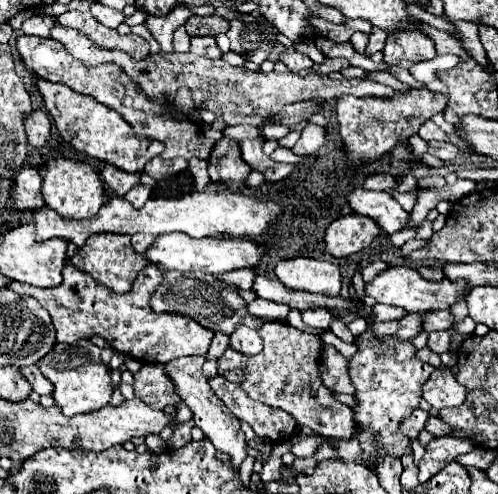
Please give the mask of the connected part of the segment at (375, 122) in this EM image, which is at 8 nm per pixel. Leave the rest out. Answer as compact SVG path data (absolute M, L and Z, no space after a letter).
M410 87L408 91L396 91L392 97L354 97L342 95L336 105L340 135L348 149L348 161L370 161L378 159L400 141L406 141L410 135L418 133L432 115L440 111L440 93L428 89Z

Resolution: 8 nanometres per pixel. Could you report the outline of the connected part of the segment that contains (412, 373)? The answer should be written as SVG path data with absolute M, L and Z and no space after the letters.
M368 327L360 337L356 337L356 355L350 359L350 379L356 387L356 399L358 405L356 421L360 425L360 433L352 439L324 439L318 447L318 451L310 459L294 459L292 467L298 473L310 473L316 463L322 459L342 459L342 461L360 461L364 465L372 465L378 455L396 455L402 457L404 453L410 453L410 439L400 435L398 423L412 413L412 409L418 407L422 401L422 385L428 381L430 373L434 371L432 365L420 361L416 357L416 347L404 347L404 339L392 335L378 339L372 335L372 329Z

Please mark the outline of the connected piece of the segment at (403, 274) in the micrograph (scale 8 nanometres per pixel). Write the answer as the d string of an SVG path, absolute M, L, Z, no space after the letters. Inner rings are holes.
M390 267L378 273L370 283L364 285L366 295L374 297L378 303L402 307L406 313L426 313L426 311L440 311L448 309L452 303L462 299L464 295L464 281L448 281L446 277L442 283L432 283L420 277L418 271L410 267Z

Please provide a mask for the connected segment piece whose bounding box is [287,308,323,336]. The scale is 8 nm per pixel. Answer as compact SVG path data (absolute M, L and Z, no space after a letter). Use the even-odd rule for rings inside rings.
M292 308L287 316L288 323L292 325L293 327L296 327L297 329L300 329L302 331L306 331L308 333L312 333L314 335L320 335L323 331L320 329L314 329L311 327L308 327L303 321L302 321L302 313L301 311Z

